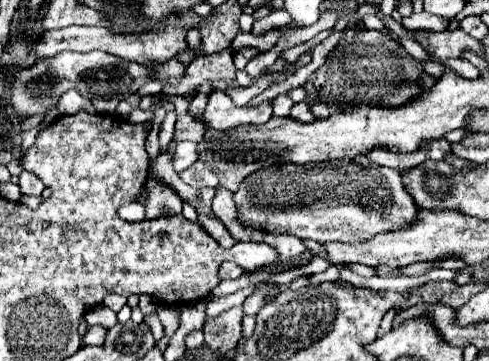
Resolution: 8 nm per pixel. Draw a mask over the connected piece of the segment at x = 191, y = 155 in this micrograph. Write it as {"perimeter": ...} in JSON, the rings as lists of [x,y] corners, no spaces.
{"perimeter":[[[184,141],[175,147],[175,157],[173,157],[173,166],[175,171],[185,171],[191,163],[197,161],[197,143],[193,141]]]}

